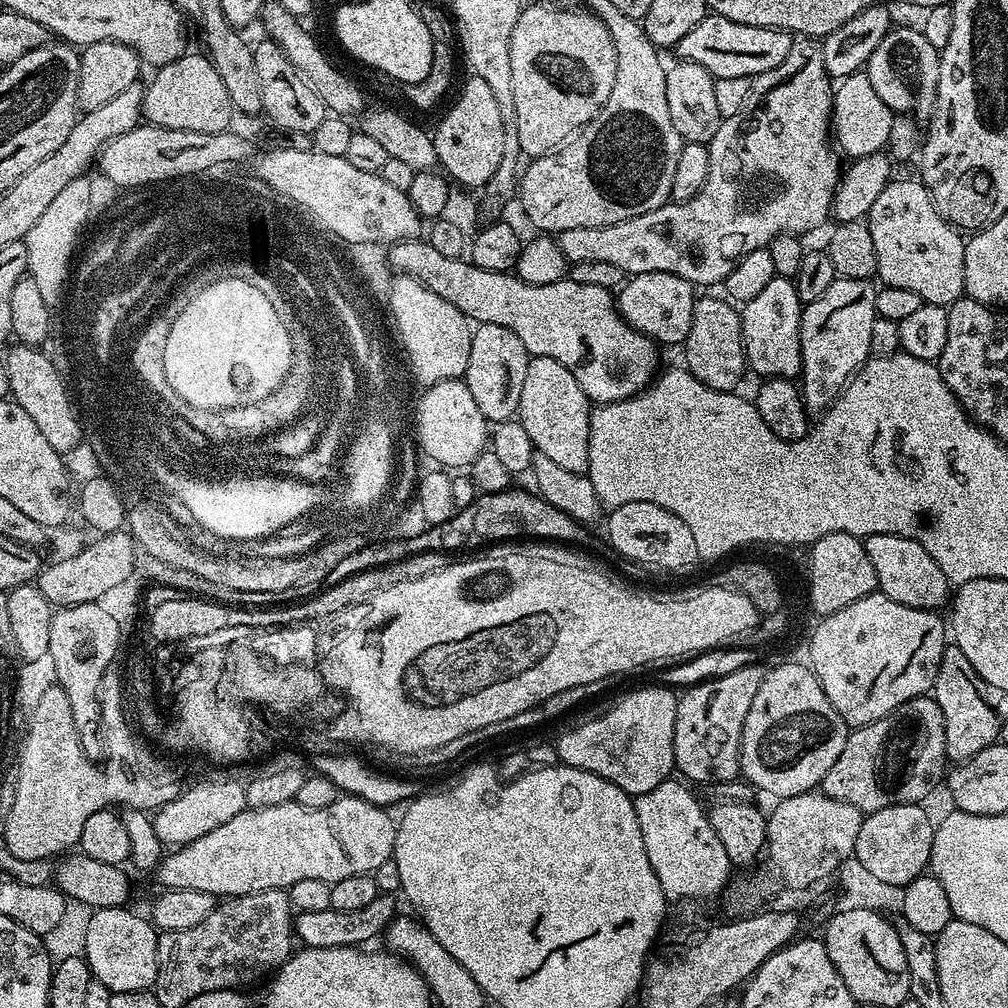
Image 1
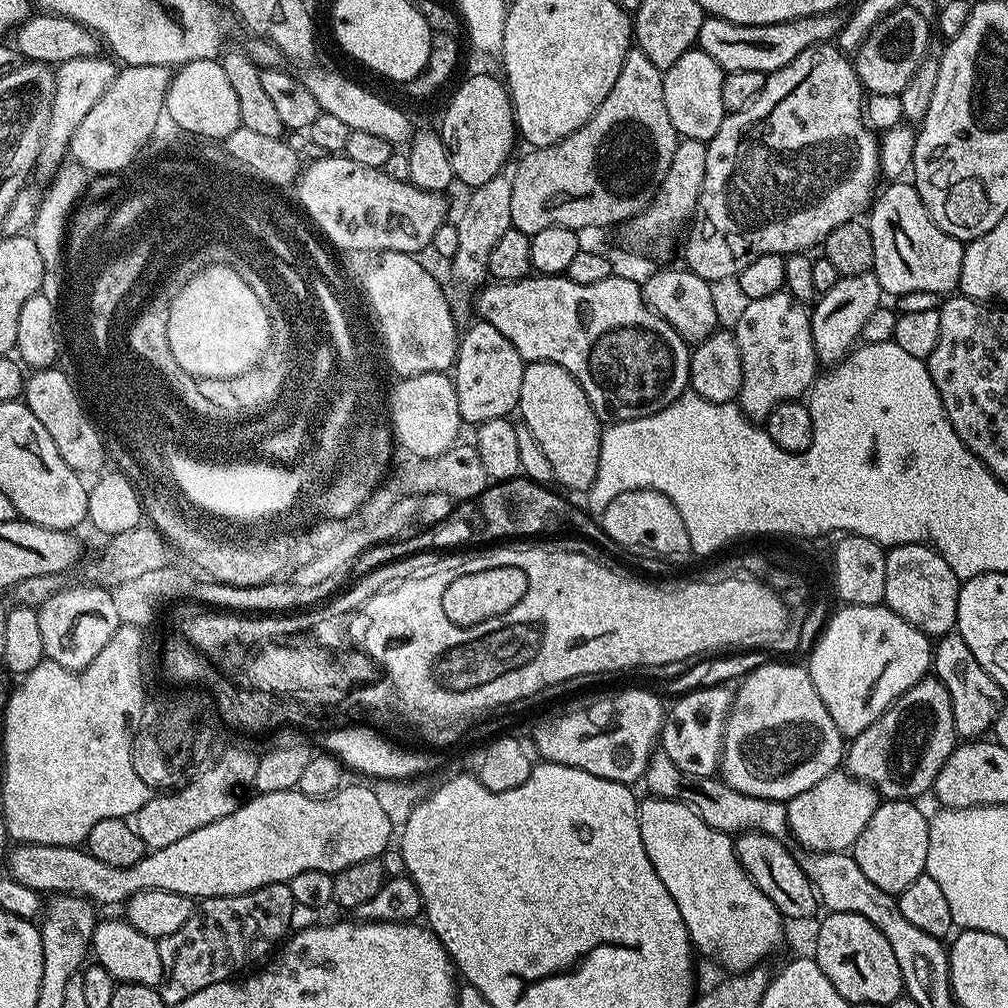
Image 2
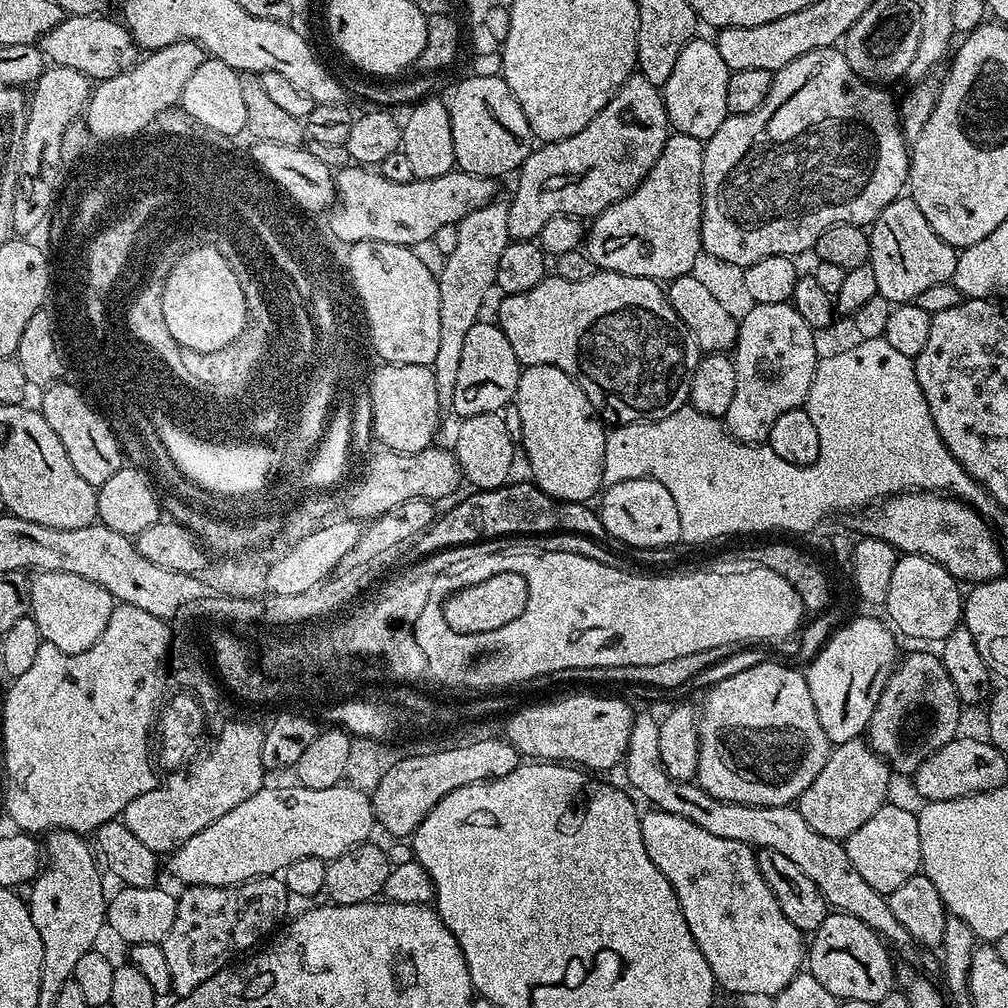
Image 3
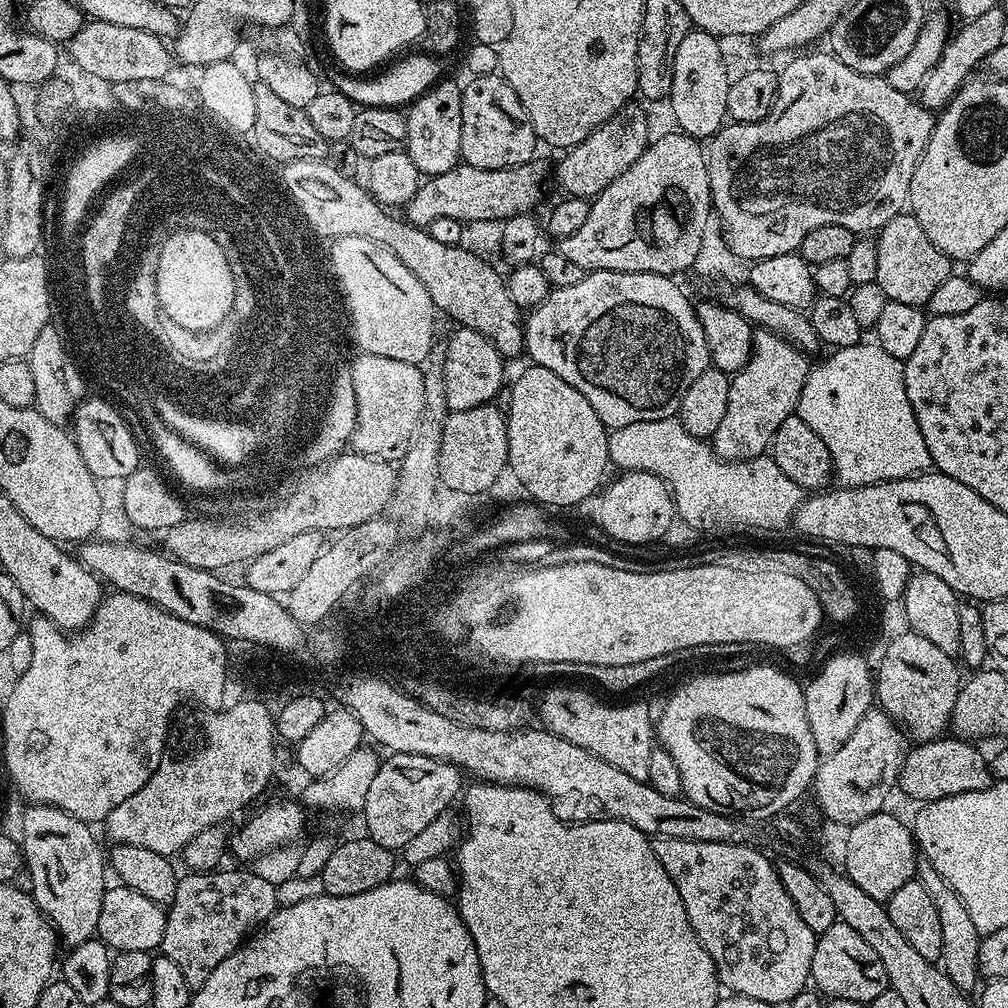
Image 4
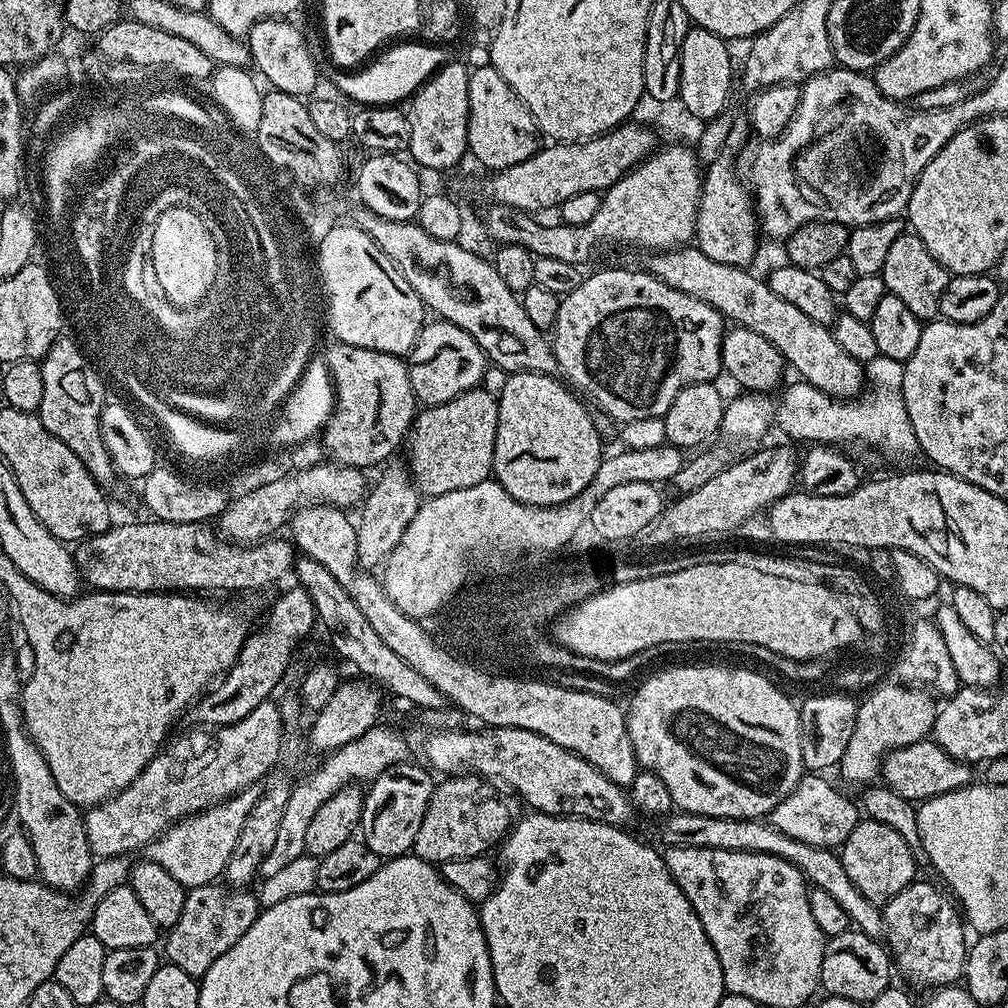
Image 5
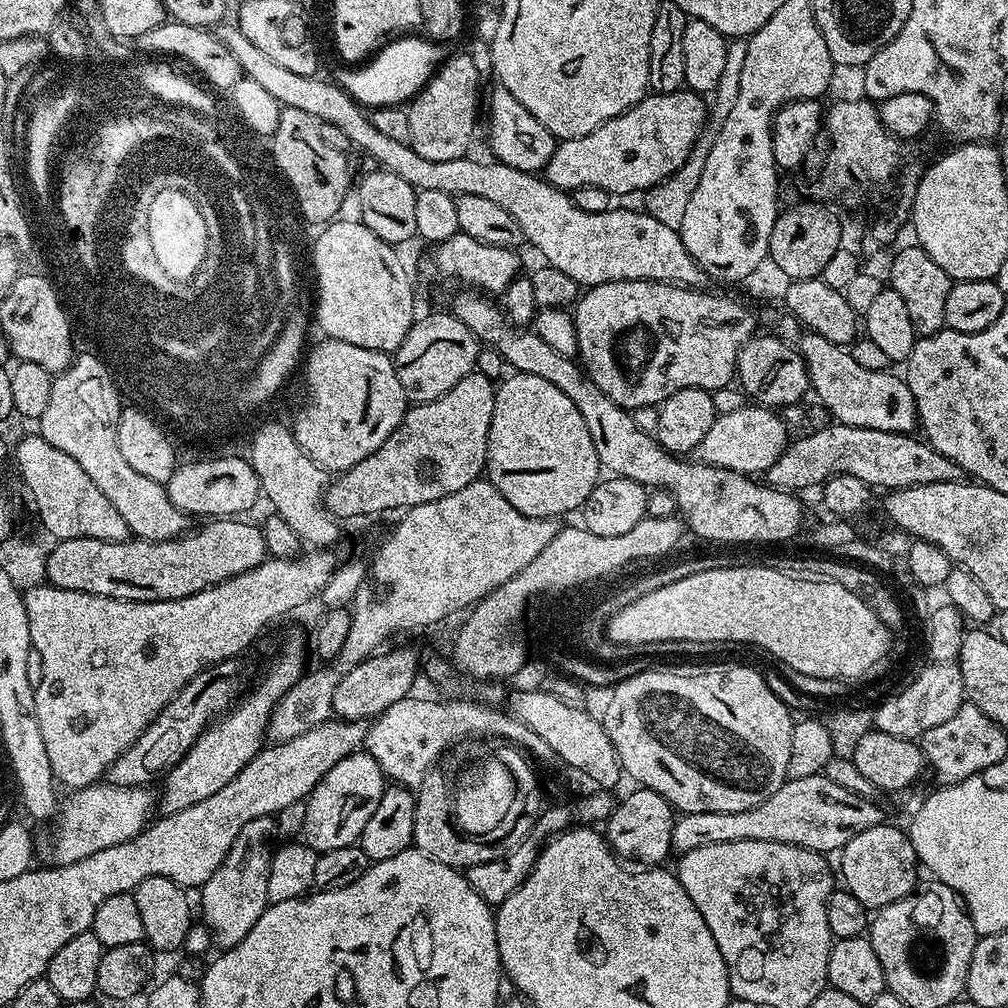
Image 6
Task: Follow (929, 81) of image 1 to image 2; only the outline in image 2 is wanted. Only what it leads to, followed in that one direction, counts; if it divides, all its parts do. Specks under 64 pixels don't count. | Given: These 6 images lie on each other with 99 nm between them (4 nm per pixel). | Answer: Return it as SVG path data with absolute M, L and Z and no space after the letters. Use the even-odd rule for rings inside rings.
M911 6L896 8L886 14L886 18L879 20L870 34L866 34L862 46L854 53L854 67L861 85L873 96L899 96L906 82L914 78L914 70L918 70L925 56L929 55L928 28L930 32L929 17L927 20L918 9Z

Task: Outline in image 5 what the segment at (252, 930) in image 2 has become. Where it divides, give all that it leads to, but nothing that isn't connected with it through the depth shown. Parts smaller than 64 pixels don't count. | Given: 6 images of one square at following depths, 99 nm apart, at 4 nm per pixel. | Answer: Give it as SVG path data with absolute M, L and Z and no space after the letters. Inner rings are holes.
M224 882L203 884L197 888L187 889L184 893L182 914L174 926L167 929L164 940L163 955L167 963L178 966L178 970L186 970L186 974L203 978L206 970L254 926L262 911L255 891L244 886L229 886ZM168 955L168 956L167 956Z

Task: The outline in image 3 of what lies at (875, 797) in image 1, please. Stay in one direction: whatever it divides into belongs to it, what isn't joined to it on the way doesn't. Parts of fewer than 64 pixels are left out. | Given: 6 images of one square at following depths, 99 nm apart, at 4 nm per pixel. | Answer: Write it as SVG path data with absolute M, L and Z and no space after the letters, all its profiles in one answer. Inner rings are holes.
M912 652L893 668L878 706L866 729L866 739L876 755L881 756L893 773L911 777L946 742L955 740L960 728L962 705L946 666L932 652Z

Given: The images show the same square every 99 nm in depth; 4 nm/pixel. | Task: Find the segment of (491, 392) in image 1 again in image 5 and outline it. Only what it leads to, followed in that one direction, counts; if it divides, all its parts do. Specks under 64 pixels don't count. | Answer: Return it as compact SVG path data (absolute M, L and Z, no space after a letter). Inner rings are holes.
M439 318L433 321L433 324L431 321L421 328L412 351L406 357L412 392L424 406L445 404L477 387L484 379L486 367L484 351L470 334L466 334L466 330Z

